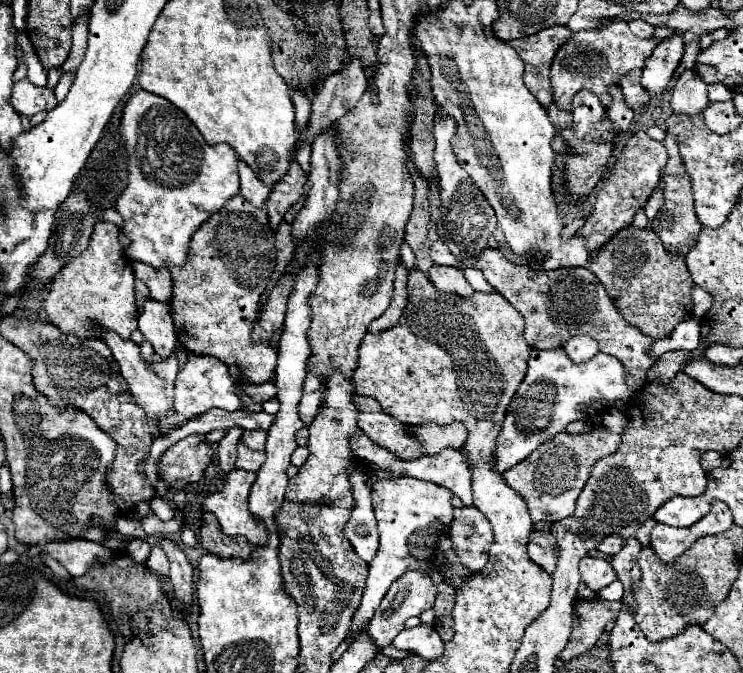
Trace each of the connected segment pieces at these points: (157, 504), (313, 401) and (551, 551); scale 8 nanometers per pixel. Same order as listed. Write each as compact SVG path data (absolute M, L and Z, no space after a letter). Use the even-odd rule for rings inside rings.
M153 498L153 500L151 500L151 510L153 510L153 514L159 516L161 520L171 520L171 518L175 516L173 508L171 508L167 502L163 502L163 498Z
M321 392L303 394L303 398L301 398L301 402L299 402L299 416L301 416L301 420L303 420L307 426L313 422L313 418L315 418L321 402L323 402Z
M533 532L527 550L529 550L531 560L535 560L545 572L553 574L553 570L557 566L557 558L559 558L559 544L557 544L555 534L551 534L551 532L549 534Z

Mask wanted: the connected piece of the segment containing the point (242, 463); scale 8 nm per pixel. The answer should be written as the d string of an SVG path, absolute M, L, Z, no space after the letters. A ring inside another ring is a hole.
M239 442L237 446L237 460L235 460L235 468L241 470L249 470L249 472L257 472L261 468L261 464L265 462L265 454L263 452L253 452L247 446L243 446Z

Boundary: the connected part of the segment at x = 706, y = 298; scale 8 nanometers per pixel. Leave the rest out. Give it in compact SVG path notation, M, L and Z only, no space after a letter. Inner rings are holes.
M693 286L693 304L695 304L695 308L693 308L695 316L701 318L711 308L711 296L703 288Z

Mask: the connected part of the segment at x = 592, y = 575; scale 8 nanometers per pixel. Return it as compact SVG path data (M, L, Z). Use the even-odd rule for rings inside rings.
M581 558L579 562L579 576L581 582L585 582L595 594L617 580L615 570L607 560L595 560L595 558Z

